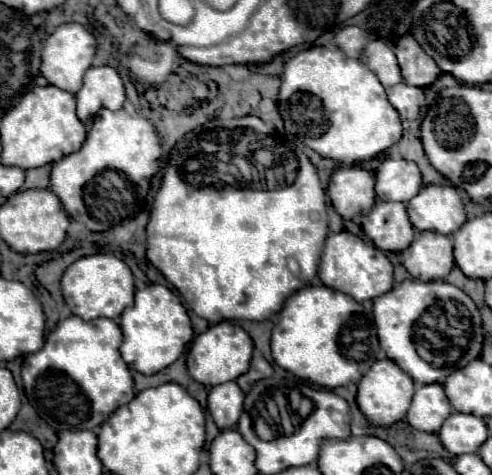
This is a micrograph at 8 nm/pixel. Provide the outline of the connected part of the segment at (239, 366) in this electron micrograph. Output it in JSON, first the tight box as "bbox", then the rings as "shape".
{"bbox":[186,321,252,387],"shape":[[[222,321],[214,327],[210,327],[208,331],[200,333],[192,341],[188,357],[186,357],[186,365],[188,365],[188,371],[190,371],[192,379],[196,379],[202,385],[214,387],[214,385],[238,379],[244,371],[248,371],[250,359],[252,359],[252,339],[250,339],[250,335],[240,325],[230,323],[230,321]]]}

